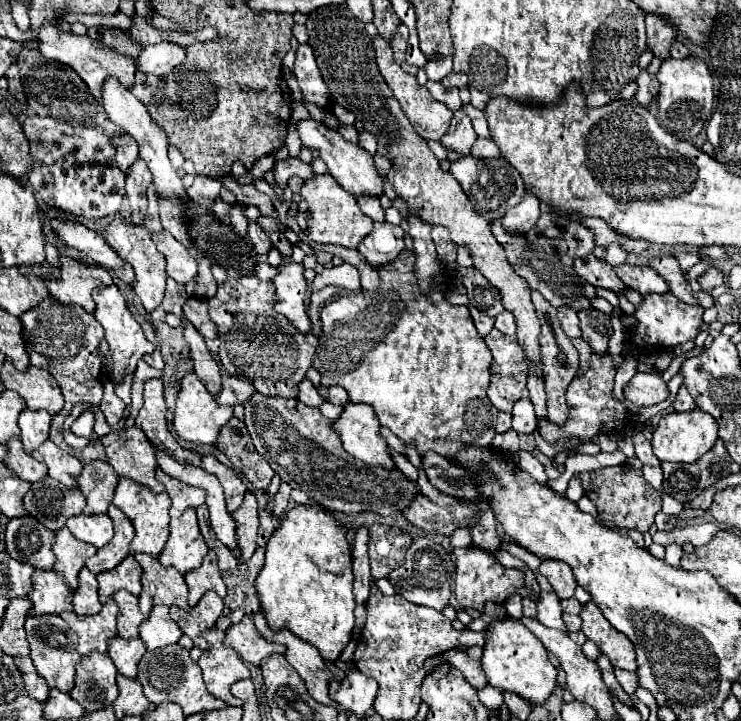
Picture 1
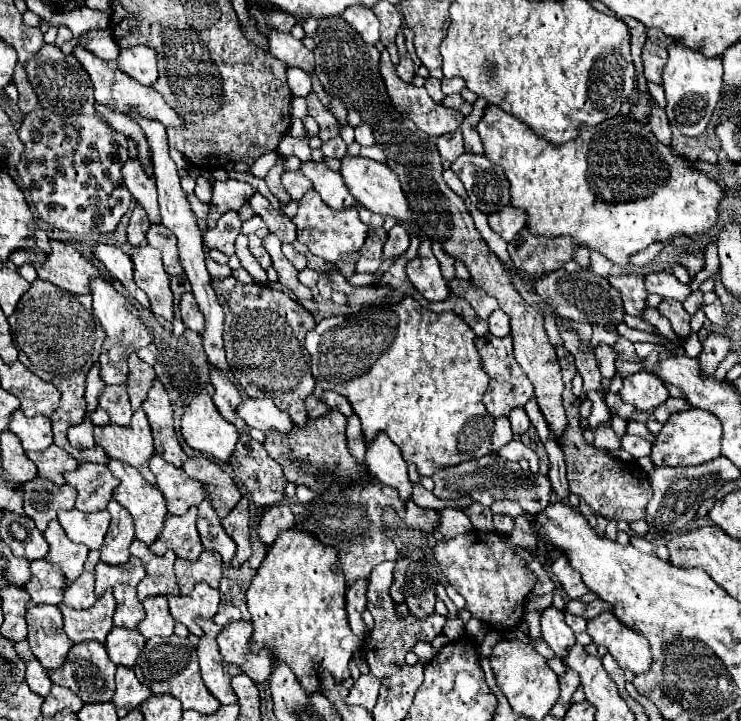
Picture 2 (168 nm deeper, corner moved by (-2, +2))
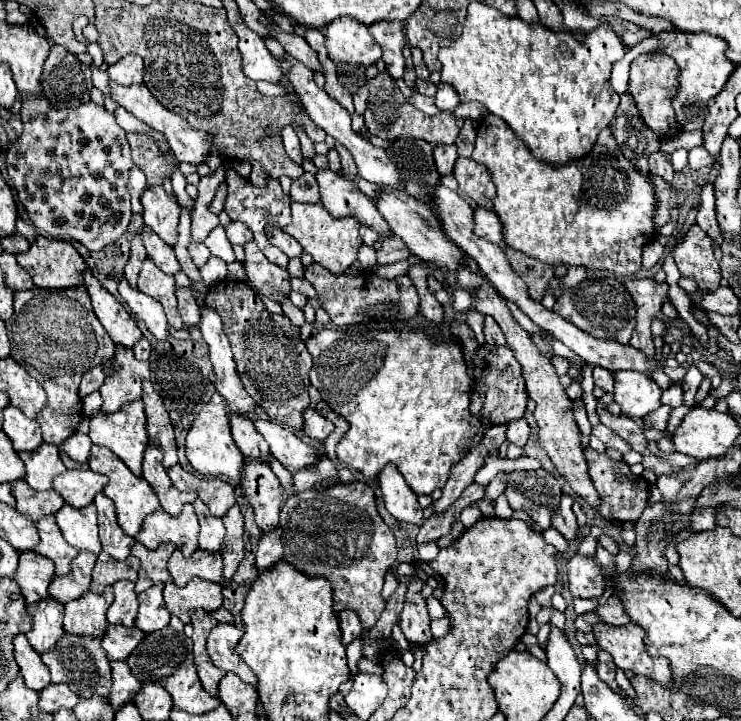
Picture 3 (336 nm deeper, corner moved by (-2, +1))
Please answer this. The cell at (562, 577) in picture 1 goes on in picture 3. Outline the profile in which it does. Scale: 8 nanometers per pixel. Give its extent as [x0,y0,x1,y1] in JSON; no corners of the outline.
[567,554,605,598]

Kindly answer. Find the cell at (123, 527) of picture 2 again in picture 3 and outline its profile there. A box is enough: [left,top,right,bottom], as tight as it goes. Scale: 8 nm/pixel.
[93,492,135,560]

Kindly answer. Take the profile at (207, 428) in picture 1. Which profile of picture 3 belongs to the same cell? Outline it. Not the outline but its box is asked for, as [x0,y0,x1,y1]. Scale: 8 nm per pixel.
[187,394,245,484]

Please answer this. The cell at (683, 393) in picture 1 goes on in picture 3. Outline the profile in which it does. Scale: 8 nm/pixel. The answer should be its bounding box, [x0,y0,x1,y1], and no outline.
[643,406,671,430]

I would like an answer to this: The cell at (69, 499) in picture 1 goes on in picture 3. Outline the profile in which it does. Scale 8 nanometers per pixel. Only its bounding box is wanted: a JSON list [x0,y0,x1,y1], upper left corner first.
[11,480,65,522]

